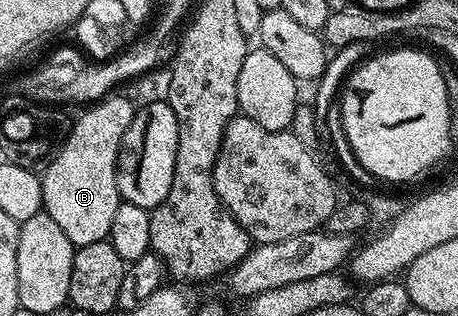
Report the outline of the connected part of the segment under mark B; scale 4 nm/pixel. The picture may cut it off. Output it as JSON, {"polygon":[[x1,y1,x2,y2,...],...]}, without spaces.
{"polygon":[[110,94,94,102,88,109,82,110,85,112,78,117,77,124,74,127,72,124,68,128,65,142,61,145,61,152,41,175,41,202,44,214,49,215,51,221,56,221,59,229,63,229,63,233,67,233,74,248,91,245,100,239,108,239,111,220,115,218,115,209,119,209,119,205,123,202,117,191,117,155,121,151,123,133,133,120,135,103,117,94]]}

